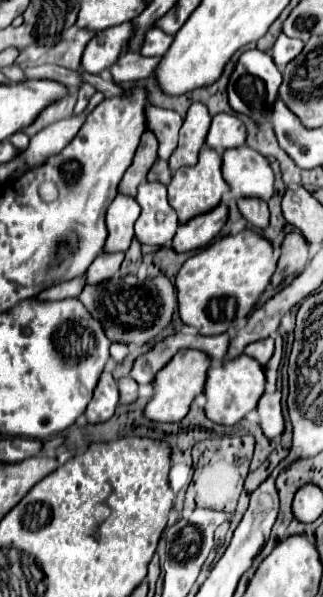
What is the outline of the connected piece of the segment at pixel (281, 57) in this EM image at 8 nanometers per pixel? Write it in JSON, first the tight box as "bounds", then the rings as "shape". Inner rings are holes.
{"bounds":[271,34,303,70],"shape":[[[281,34],[281,36],[277,38],[273,50],[271,50],[271,56],[273,56],[277,68],[283,70],[285,64],[291,62],[301,50],[303,50],[303,42],[301,42],[299,38],[289,38],[289,36]]]}

